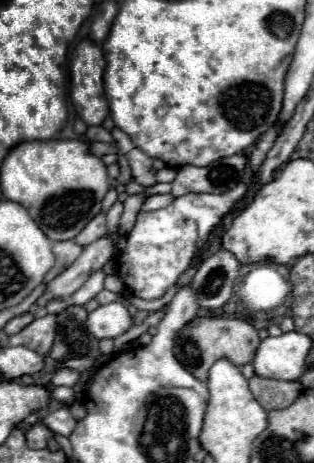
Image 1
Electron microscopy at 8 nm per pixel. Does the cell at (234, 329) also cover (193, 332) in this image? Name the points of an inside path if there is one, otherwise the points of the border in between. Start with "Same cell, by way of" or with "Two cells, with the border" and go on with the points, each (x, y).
Same cell, by way of (232, 324)

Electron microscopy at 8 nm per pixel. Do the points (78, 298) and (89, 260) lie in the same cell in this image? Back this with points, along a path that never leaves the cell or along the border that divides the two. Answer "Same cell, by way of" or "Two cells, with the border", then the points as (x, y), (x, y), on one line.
Two cells, with the border (71, 302), (73, 294), (83, 286), (91, 277), (91, 274), (103, 269)

